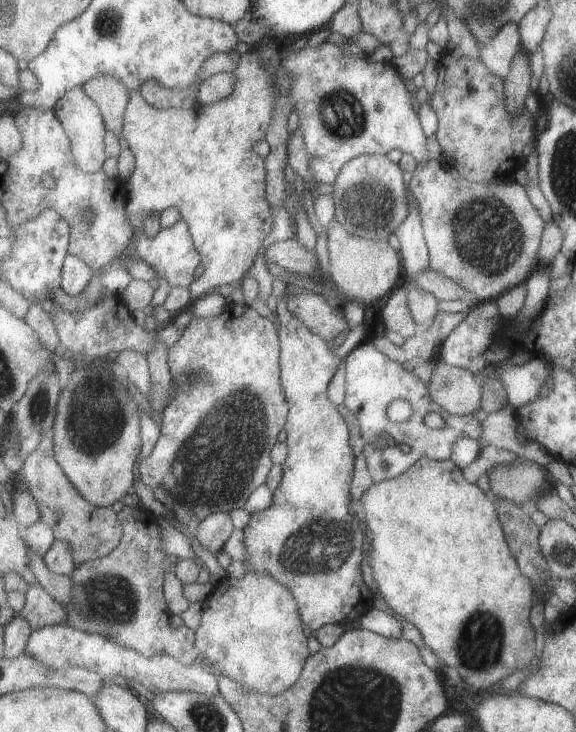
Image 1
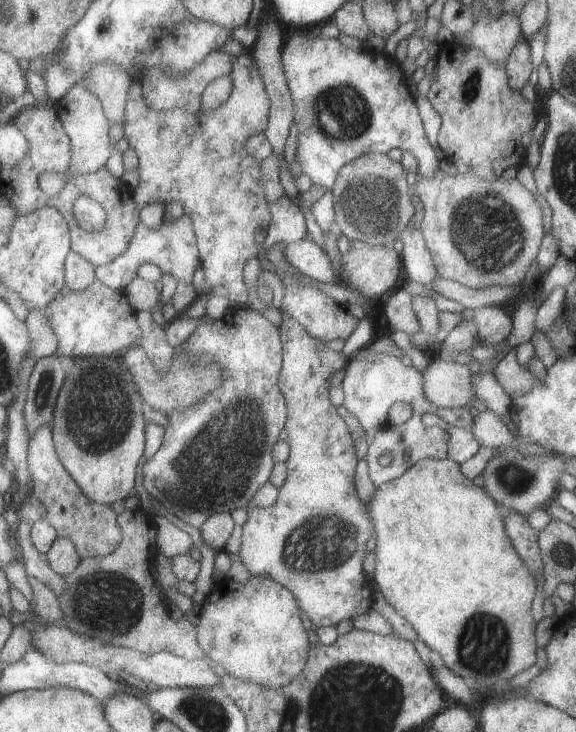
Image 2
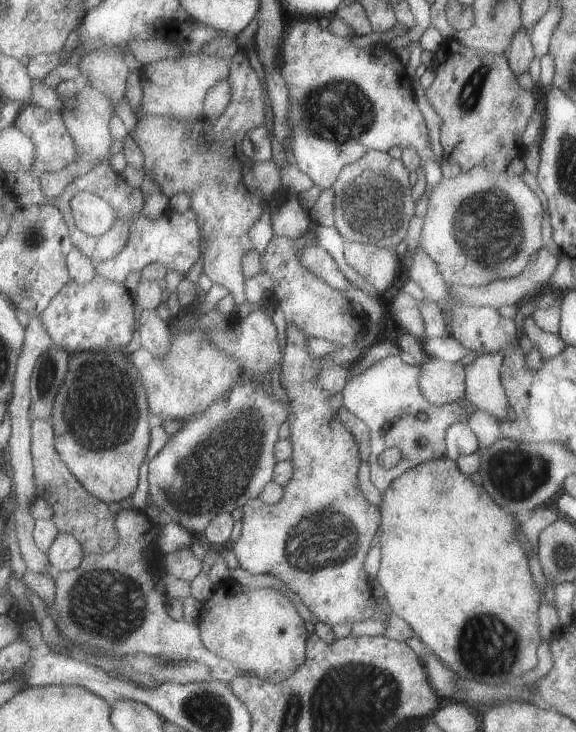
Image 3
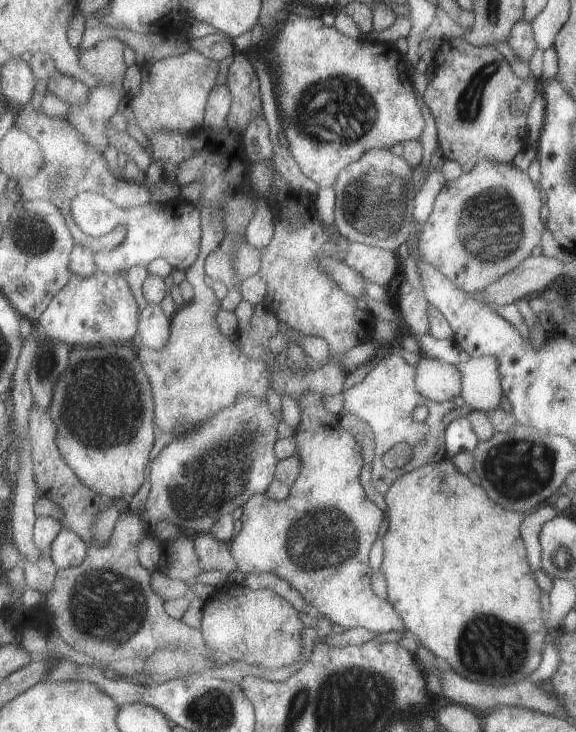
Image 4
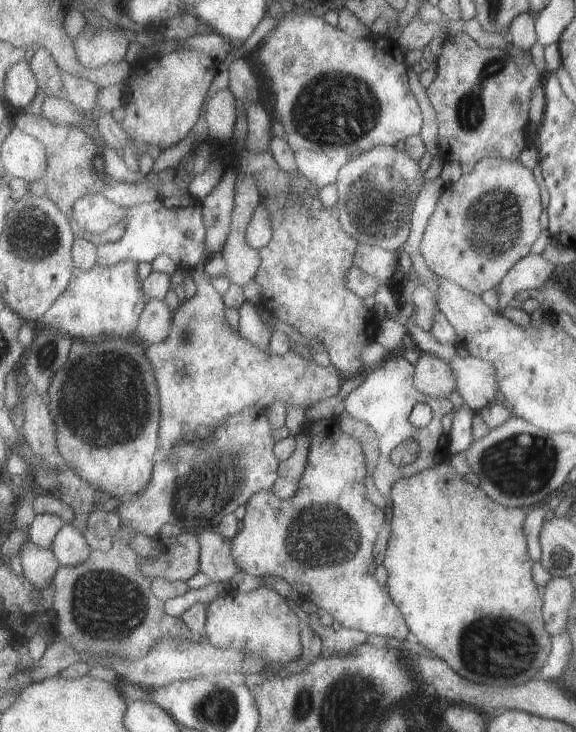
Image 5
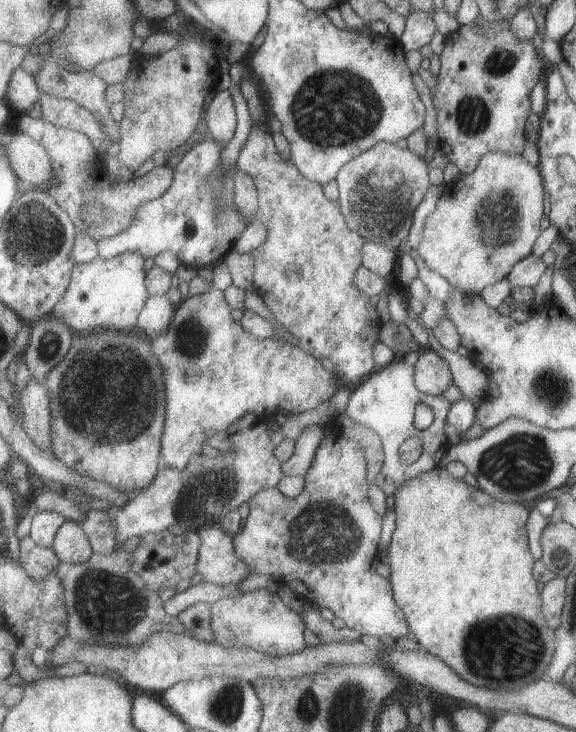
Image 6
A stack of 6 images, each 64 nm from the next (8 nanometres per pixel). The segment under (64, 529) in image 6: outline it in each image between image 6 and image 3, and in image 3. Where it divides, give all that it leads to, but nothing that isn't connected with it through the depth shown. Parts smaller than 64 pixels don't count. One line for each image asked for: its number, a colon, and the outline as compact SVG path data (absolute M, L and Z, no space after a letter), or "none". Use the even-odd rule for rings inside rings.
3: M59 534L51 546L49 558L57 572L73 572L85 562L87 554L83 550L83 544L73 534Z
4: M63 528L53 542L53 560L59 566L59 570L79 568L89 556L89 544L73 530Z
5: M67 522L67 526L59 532L59 536L53 544L53 552L57 554L61 566L69 568L69 566L85 564L91 558L93 548L89 546L89 542L81 530L77 526L73 526L71 522Z

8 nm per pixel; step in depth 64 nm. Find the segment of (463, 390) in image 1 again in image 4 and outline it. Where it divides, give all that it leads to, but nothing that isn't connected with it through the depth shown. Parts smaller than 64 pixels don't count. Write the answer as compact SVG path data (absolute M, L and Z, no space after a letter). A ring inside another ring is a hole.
M425 356L419 360L417 368L419 392L423 392L433 402L437 404L453 402L455 396L463 394L463 374L455 364Z

